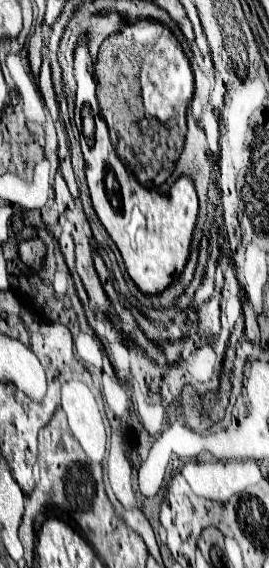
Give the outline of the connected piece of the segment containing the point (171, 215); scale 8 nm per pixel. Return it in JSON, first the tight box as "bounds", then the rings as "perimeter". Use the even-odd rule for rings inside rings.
{"bounds":[75,36,199,294],"perimeter":[[[87,36],[79,38],[79,44],[75,48],[75,80],[77,80],[77,106],[81,108],[83,104],[87,104],[95,116],[95,134],[91,138],[91,142],[81,136],[81,148],[83,148],[83,156],[85,156],[85,166],[87,166],[87,184],[89,184],[89,192],[91,192],[91,200],[93,200],[93,208],[103,224],[103,228],[107,230],[107,234],[113,238],[113,242],[117,244],[123,262],[127,266],[127,272],[131,276],[131,280],[137,284],[137,288],[145,294],[159,294],[163,292],[169,284],[173,284],[183,268],[185,262],[189,258],[189,246],[191,246],[191,234],[197,222],[197,212],[199,212],[199,200],[197,200],[197,190],[193,180],[189,180],[187,176],[181,176],[175,182],[175,188],[167,194],[161,196],[157,192],[149,192],[145,190],[123,166],[121,158],[117,158],[117,152],[113,150],[111,138],[109,138],[109,128],[99,112],[99,104],[97,104],[97,96],[95,96],[95,62],[89,54],[89,46],[87,46]]]}

